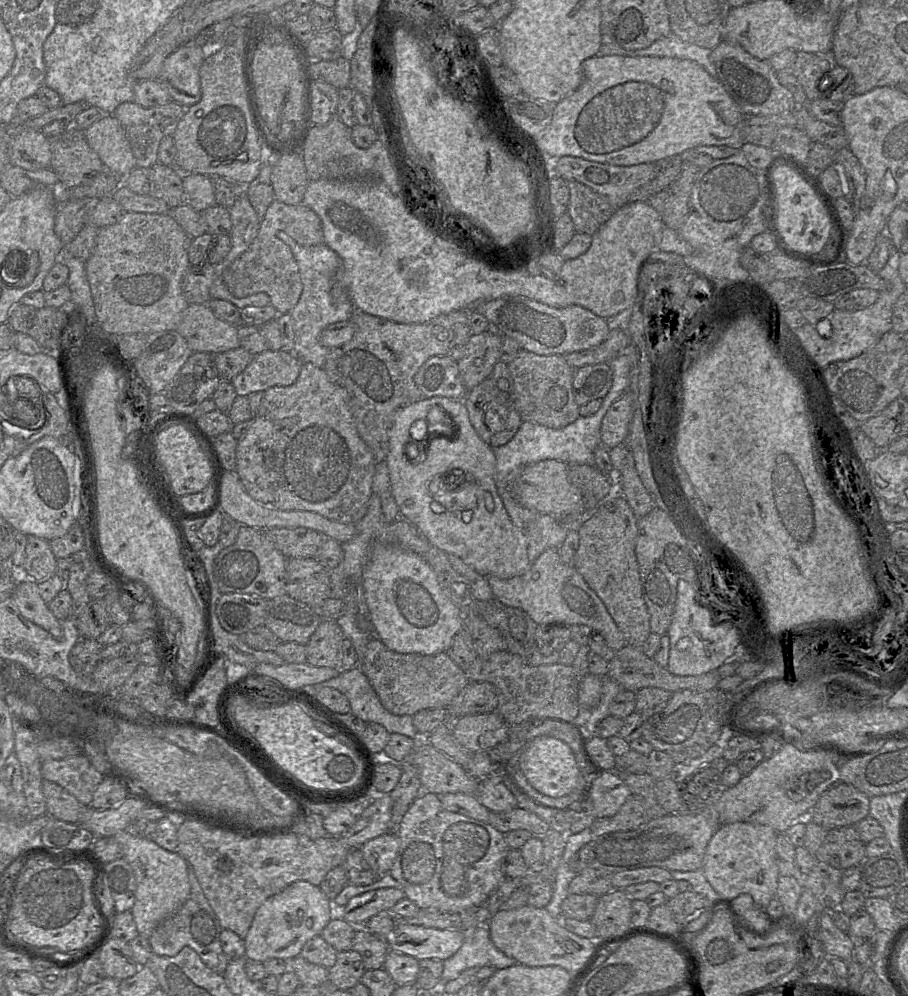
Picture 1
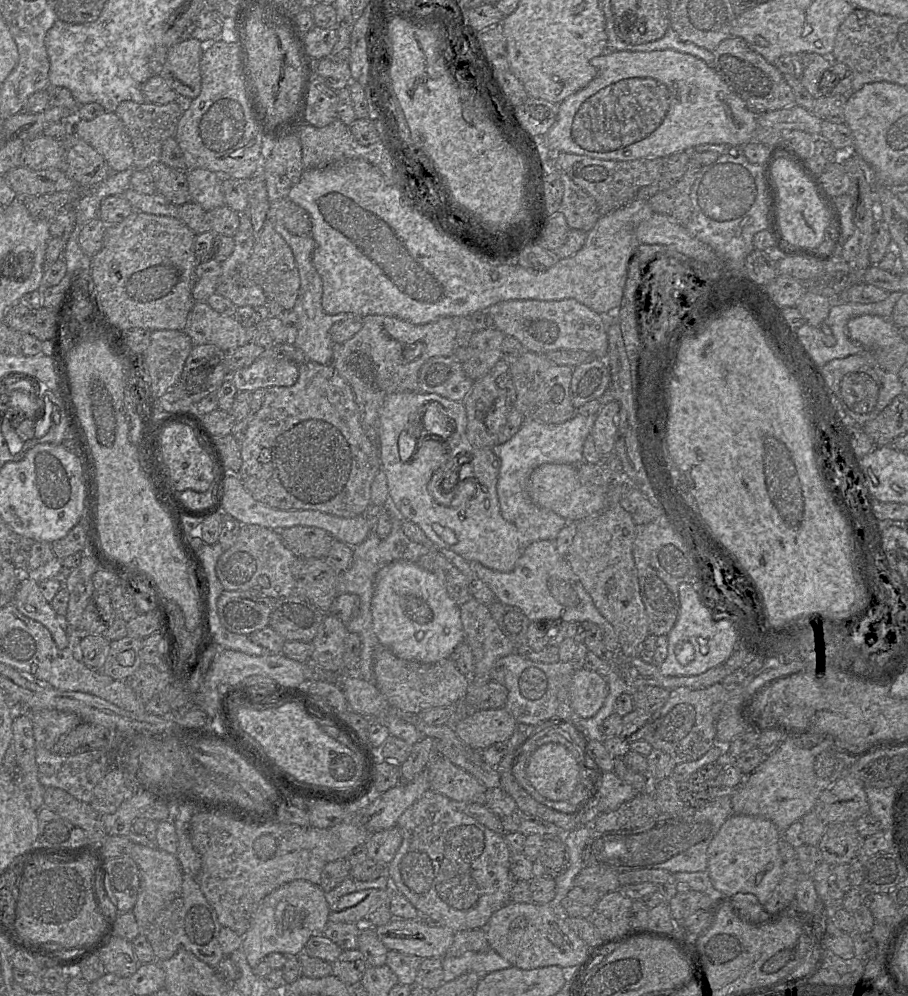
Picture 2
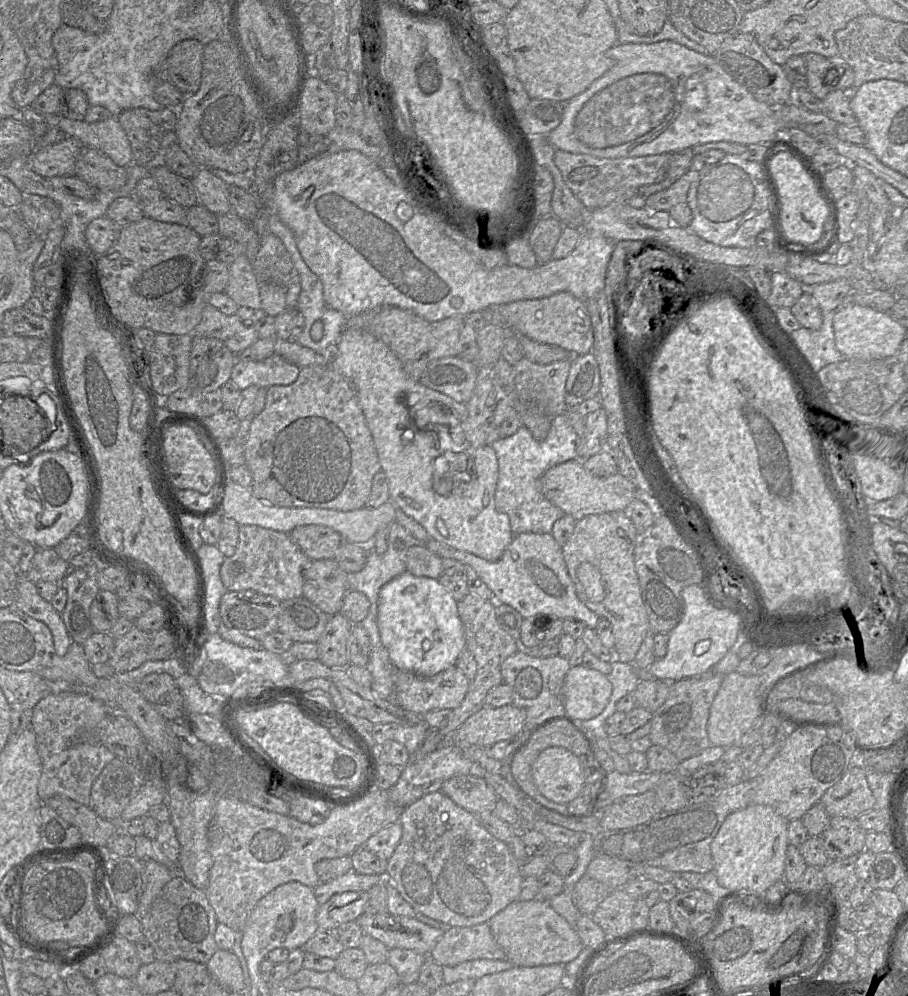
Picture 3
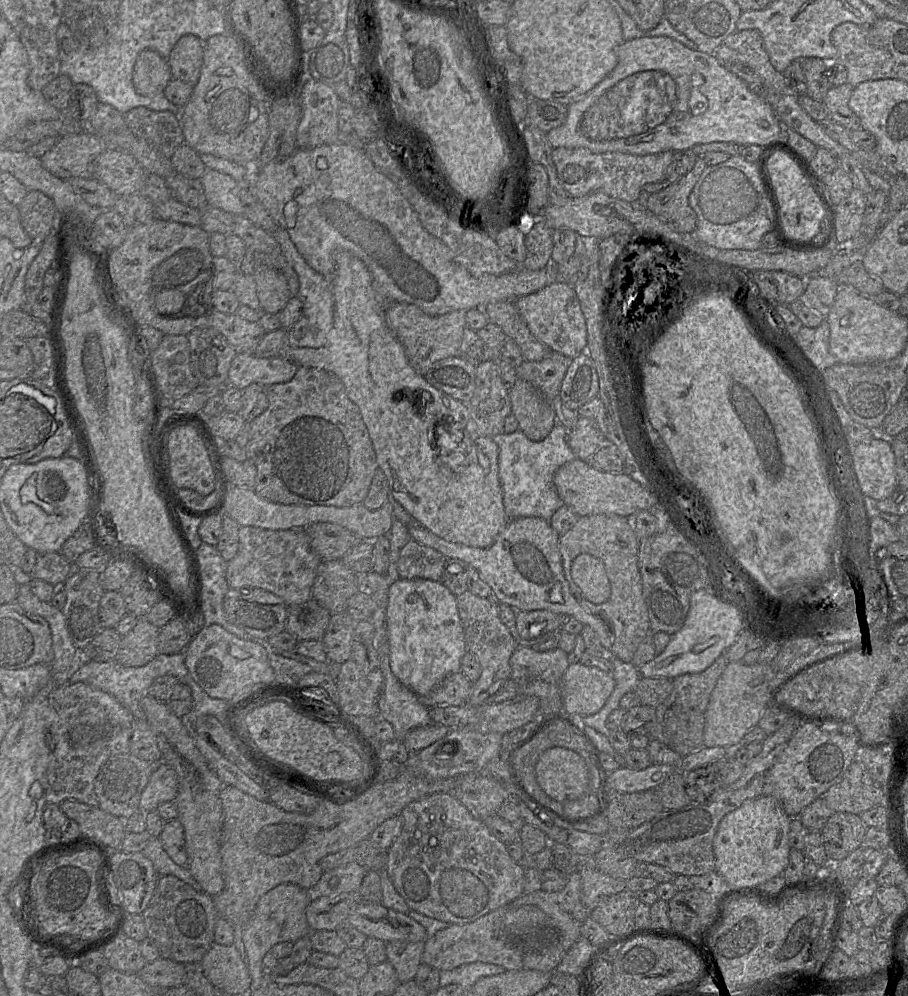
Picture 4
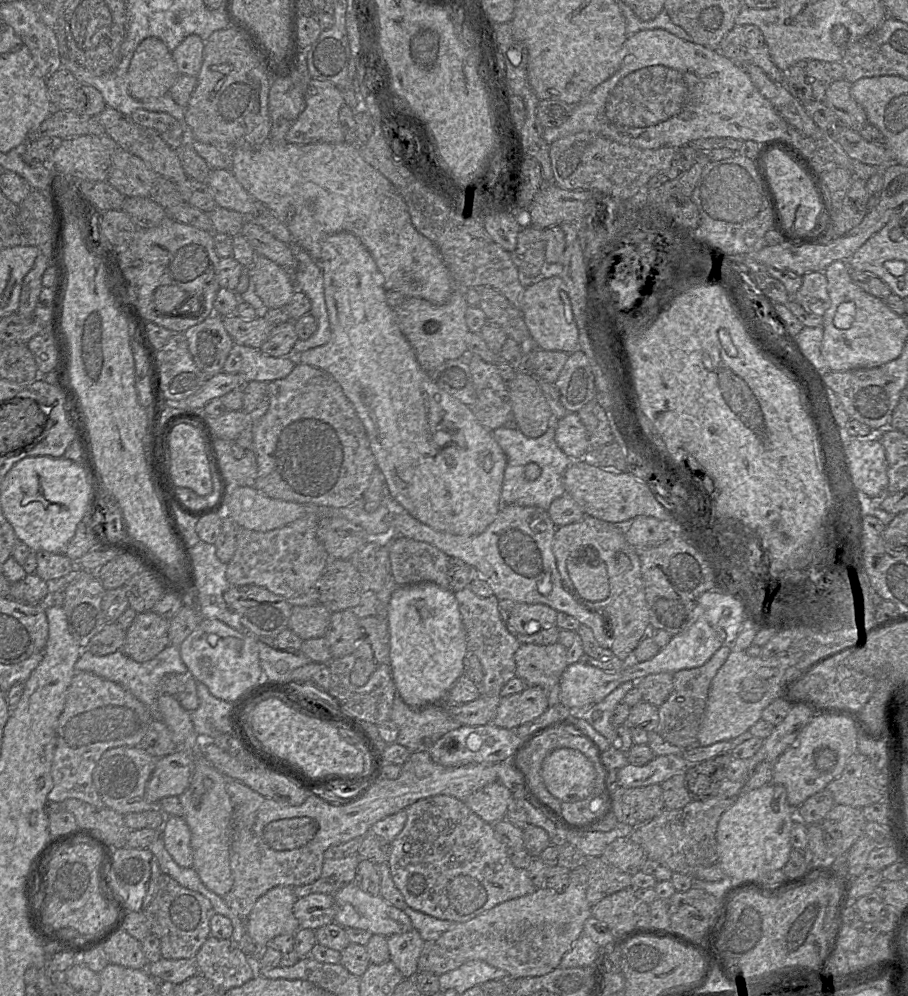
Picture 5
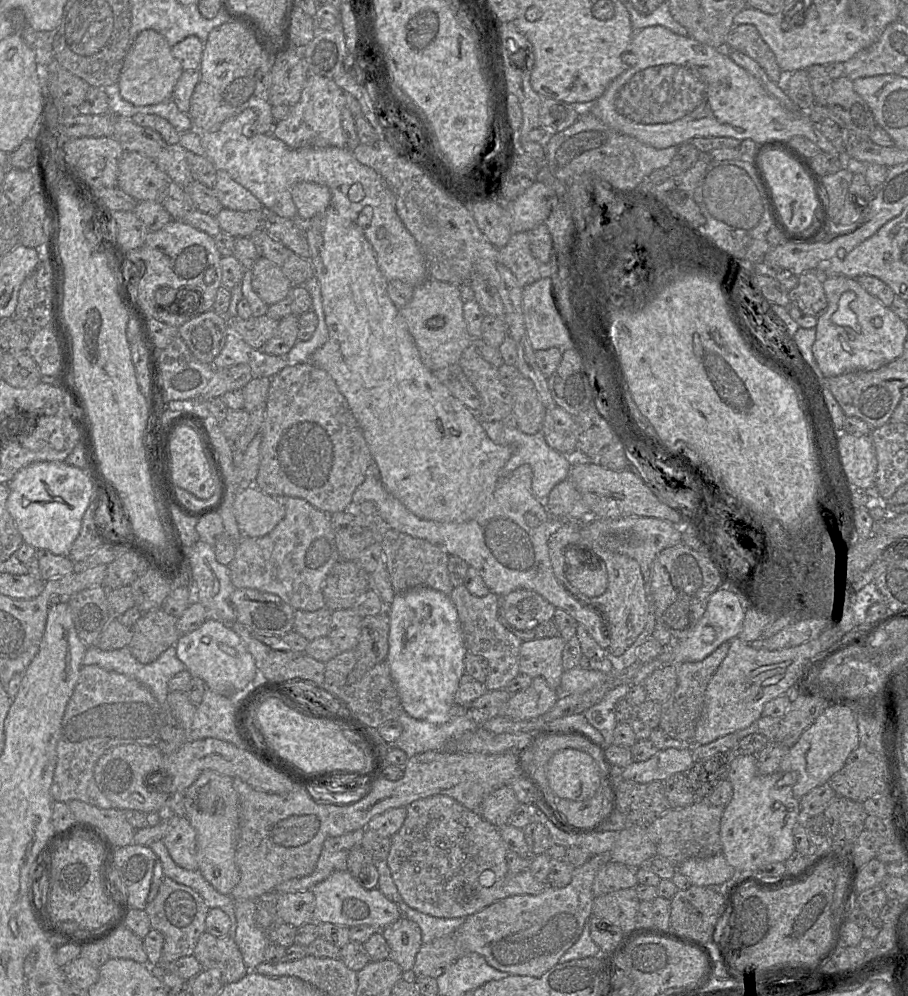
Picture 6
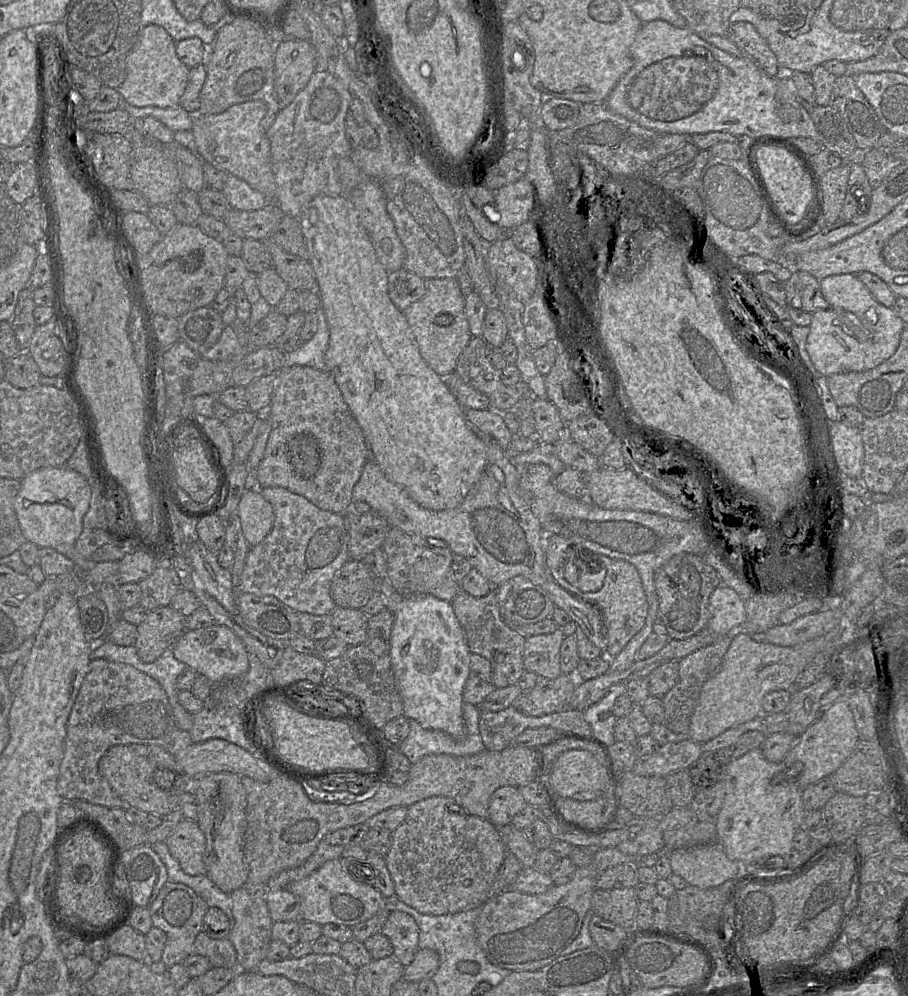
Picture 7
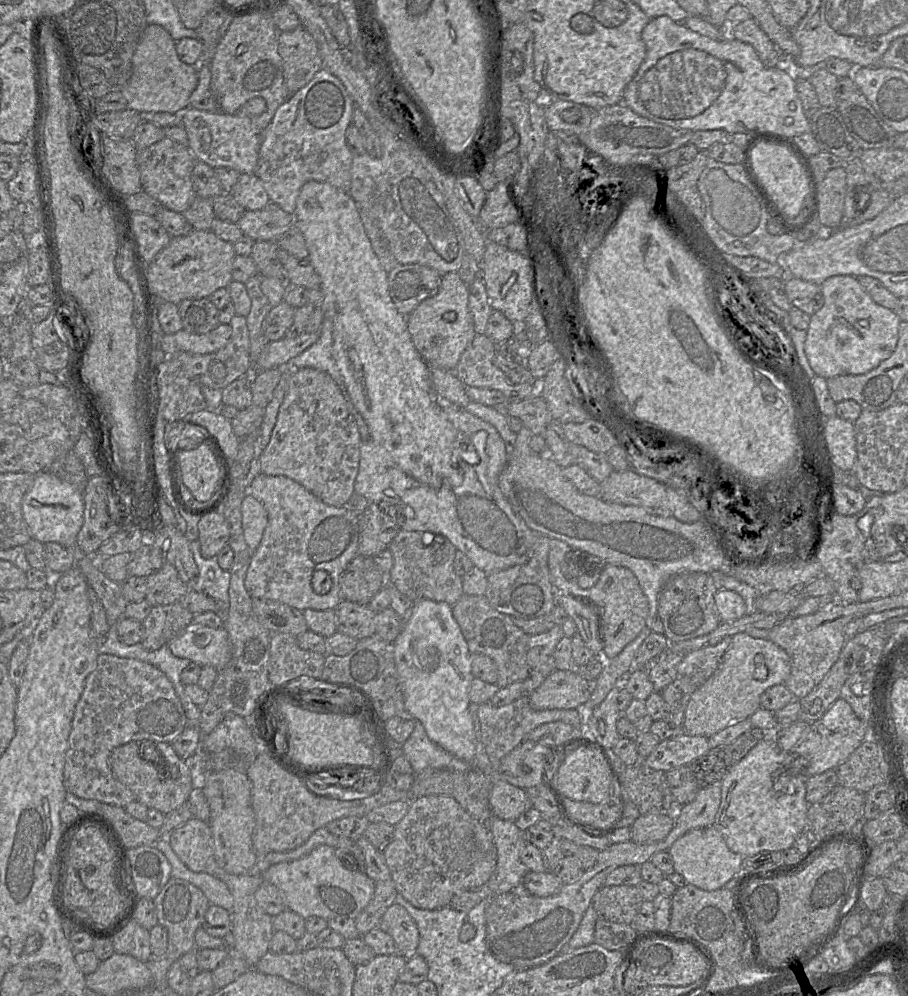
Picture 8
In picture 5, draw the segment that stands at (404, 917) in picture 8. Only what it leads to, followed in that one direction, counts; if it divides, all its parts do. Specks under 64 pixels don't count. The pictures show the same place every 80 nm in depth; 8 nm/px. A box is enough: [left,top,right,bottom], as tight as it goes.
[387,929,424,979]

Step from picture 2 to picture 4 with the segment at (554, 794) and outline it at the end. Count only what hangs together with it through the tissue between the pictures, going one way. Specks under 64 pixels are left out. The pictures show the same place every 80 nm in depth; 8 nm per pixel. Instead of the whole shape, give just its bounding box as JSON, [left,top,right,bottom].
[535,748,587,803]

